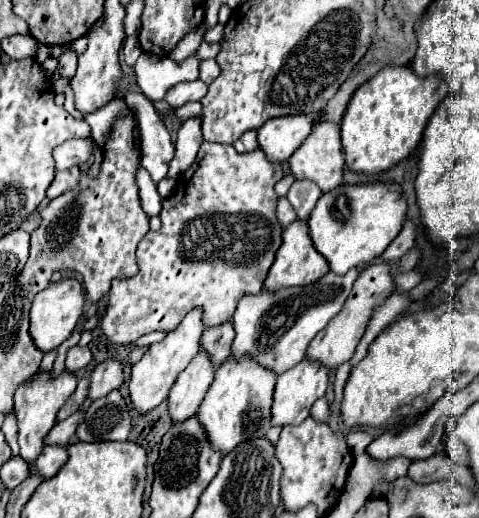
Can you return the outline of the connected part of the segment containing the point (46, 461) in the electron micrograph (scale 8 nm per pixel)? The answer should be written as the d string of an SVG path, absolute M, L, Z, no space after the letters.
M44 446L38 460L30 466L32 472L40 472L44 478L52 478L68 460L68 448L66 446Z

